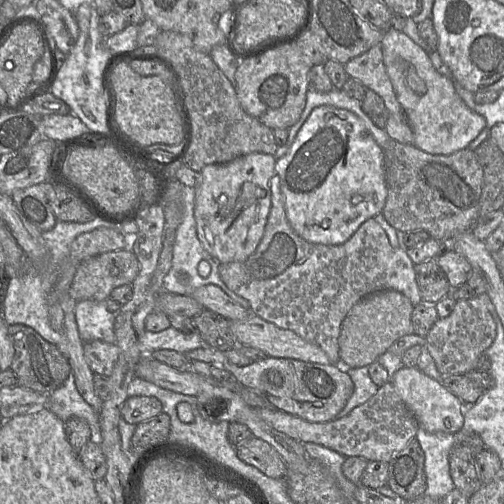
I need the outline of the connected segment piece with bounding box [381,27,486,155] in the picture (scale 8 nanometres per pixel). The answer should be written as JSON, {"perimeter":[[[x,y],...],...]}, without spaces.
{"perimeter":[[[389,27],[384,30],[381,48],[387,74],[412,129],[414,145],[427,153],[436,155],[449,155],[467,148],[485,127],[485,118],[464,103],[456,92],[452,81],[434,68],[429,55],[403,31]]]}

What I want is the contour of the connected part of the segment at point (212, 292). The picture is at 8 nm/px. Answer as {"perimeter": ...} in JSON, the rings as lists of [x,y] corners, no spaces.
{"perimeter":[[[215,285],[199,287],[192,293],[191,297],[204,309],[212,311],[229,321],[244,320],[256,316],[251,312],[251,309],[243,308]]]}

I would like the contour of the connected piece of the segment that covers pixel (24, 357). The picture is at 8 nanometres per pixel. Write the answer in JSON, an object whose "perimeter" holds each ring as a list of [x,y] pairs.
{"perimeter":[[[22,324],[8,325],[8,333],[15,349],[10,369],[16,374],[18,385],[40,394],[50,394],[65,382],[71,367],[56,345],[43,339],[33,328]]]}

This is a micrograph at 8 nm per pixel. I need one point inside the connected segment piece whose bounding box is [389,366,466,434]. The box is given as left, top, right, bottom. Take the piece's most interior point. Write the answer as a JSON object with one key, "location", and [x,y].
{"location":[436,409]}

